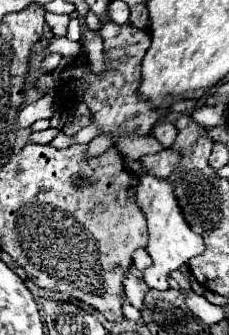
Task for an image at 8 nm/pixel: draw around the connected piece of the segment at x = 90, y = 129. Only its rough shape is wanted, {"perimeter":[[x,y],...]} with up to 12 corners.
{"perimeter":[[91,124],[72,136],[75,144],[88,144],[102,128]]}

